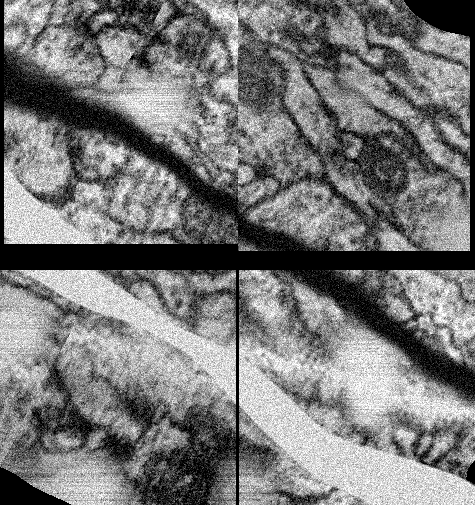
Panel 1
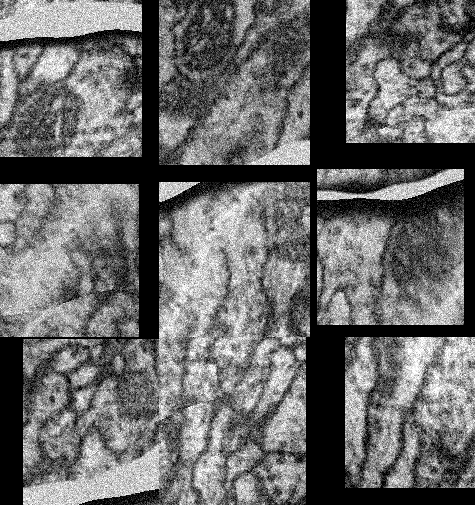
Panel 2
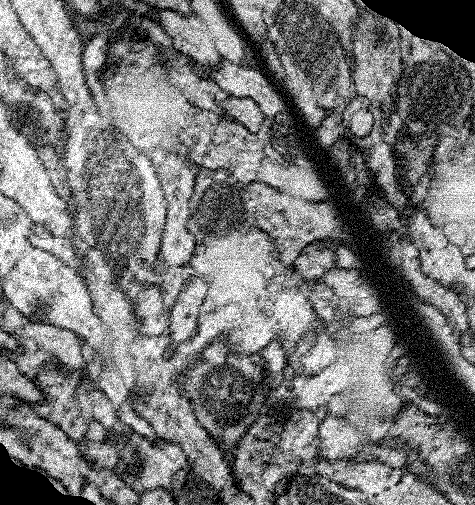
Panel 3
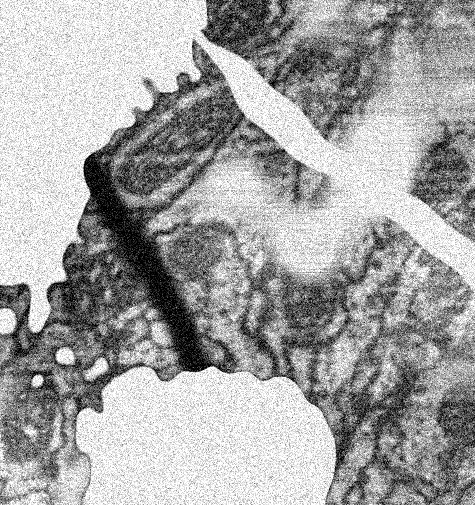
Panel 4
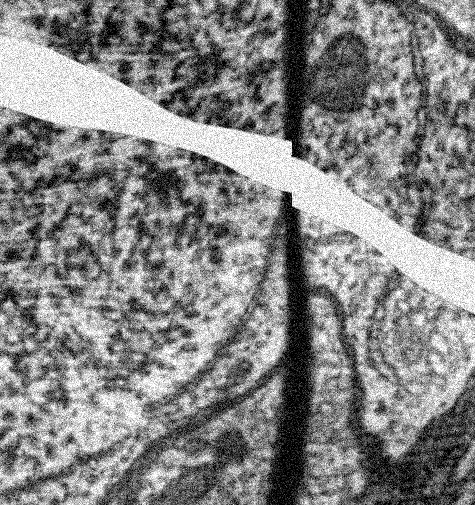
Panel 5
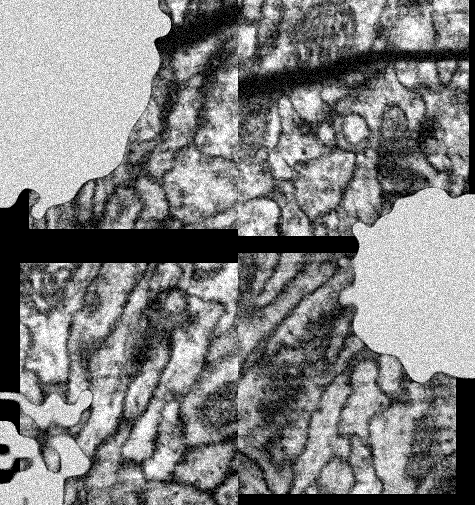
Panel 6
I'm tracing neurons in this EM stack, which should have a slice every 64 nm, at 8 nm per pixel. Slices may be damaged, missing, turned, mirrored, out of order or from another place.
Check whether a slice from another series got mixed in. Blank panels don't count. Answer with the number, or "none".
5

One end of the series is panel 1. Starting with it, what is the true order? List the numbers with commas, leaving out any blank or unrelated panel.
1, 2, 6, 4, 3

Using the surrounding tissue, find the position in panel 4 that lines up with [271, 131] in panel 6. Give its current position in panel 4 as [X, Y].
[53, 431]

